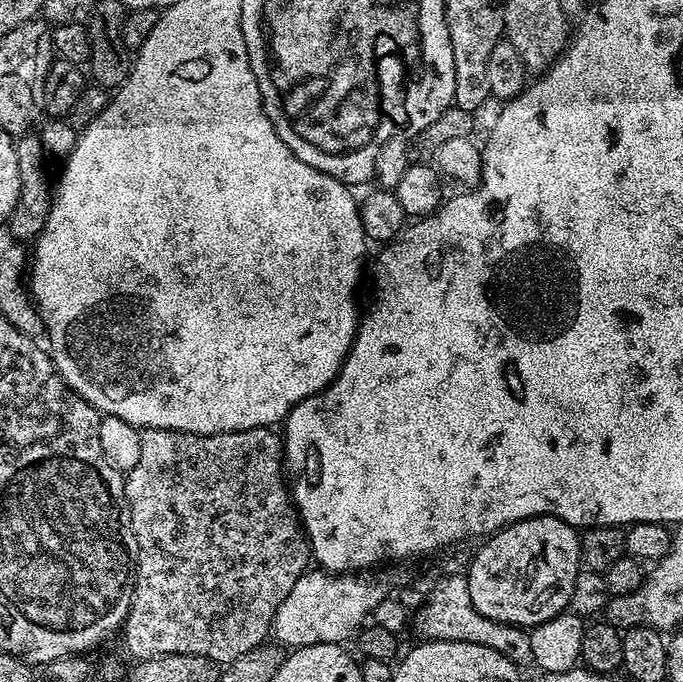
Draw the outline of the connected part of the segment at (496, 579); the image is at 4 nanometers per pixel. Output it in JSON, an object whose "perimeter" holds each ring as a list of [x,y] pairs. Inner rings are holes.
{"perimeter":[[[531,516],[529,520],[517,520],[493,532],[476,552],[472,565],[466,569],[470,602],[478,614],[499,624],[514,624],[531,630],[547,620],[556,620],[559,612],[569,607],[574,582],[582,571],[580,563],[581,533],[573,525],[562,522],[556,516]]]}

